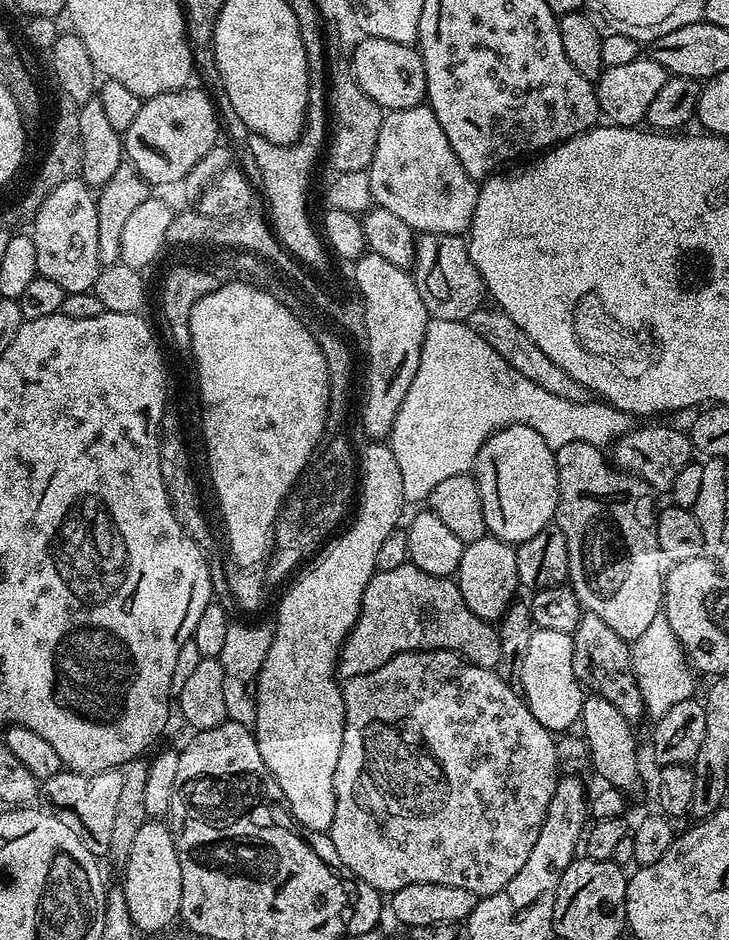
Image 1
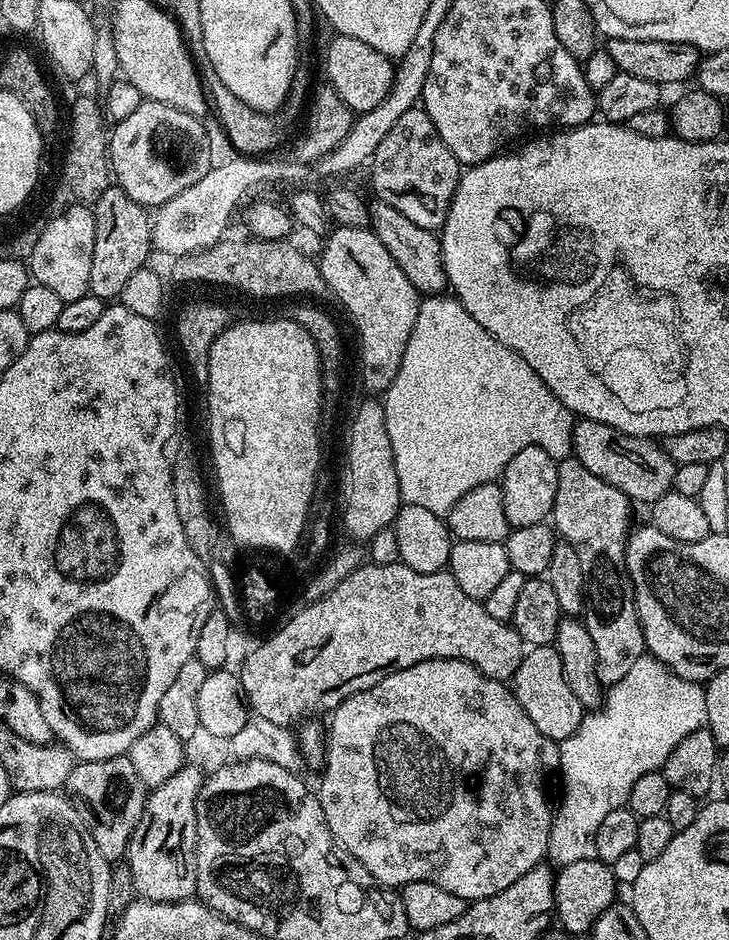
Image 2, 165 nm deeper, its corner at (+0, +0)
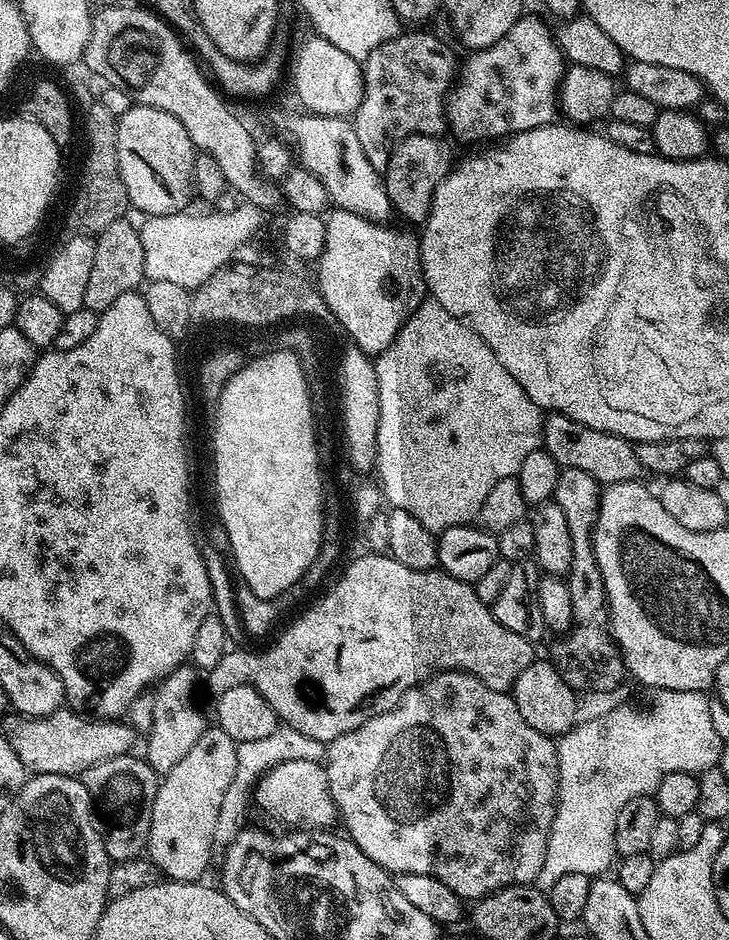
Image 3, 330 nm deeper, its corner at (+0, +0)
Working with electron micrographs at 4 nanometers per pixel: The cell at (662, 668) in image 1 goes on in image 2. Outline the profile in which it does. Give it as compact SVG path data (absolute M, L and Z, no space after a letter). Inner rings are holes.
M650 655L640 656L622 682L607 689L598 710L585 714L578 730L574 730L570 738L559 741L558 780L564 783L564 793L560 796L560 804L558 800L554 808L547 859L556 866L596 859L594 838L606 814L625 807L634 790L634 782L638 782L642 774L661 771L666 758L670 758L670 750L674 750L686 734L694 734L694 730L705 727L707 722L704 688L697 681L683 680Z

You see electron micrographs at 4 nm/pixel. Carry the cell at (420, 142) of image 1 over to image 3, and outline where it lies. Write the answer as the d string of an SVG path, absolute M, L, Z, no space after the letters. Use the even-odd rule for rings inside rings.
M411 136L398 142L390 154L388 168L382 174L386 194L395 215L405 216L410 223L416 224L412 226L423 225L427 220L438 186L454 167L452 152L446 141L447 139L438 136Z

